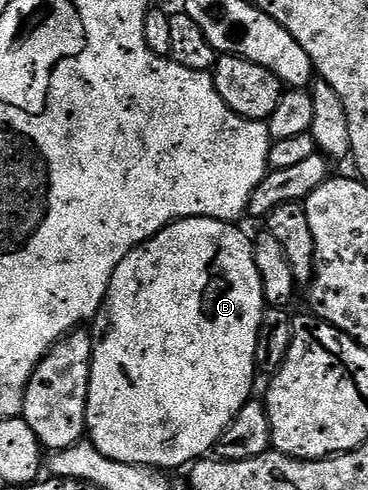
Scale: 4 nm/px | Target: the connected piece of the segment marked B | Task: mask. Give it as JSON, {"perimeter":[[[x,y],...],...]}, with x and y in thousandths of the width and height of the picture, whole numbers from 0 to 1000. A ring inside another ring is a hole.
{"perimeter":[[[524,441],[508,449],[476,449],[446,469],[435,469],[413,486],[402,486],[380,502],[370,502],[337,527],[337,535],[326,535],[326,543],[315,543],[315,551],[304,559],[304,567],[293,576],[293,592],[283,616],[272,624],[266,643],[250,655],[250,684],[255,688],[255,729],[250,731],[250,763],[245,765],[245,794],[239,796],[239,829],[234,831],[234,880],[239,896],[261,910],[261,918],[272,918],[272,927],[283,927],[293,935],[304,935],[315,943],[348,943],[351,947],[399,947],[416,955],[443,959],[465,959],[462,955],[495,955],[524,949],[530,943],[552,937],[563,929],[560,922],[584,912],[592,896],[609,886],[609,878],[620,878],[620,869],[641,853],[641,845],[652,845],[652,837],[668,822],[685,814],[679,800],[690,792],[690,767],[696,769],[696,690],[707,682],[707,665],[712,663],[712,645],[723,639],[723,610],[717,608],[717,592],[707,576],[707,551],[696,551],[696,535],[690,533],[690,500],[663,476],[647,467],[649,459],[636,453],[611,449],[579,449],[576,445],[554,445],[552,441]]]}

